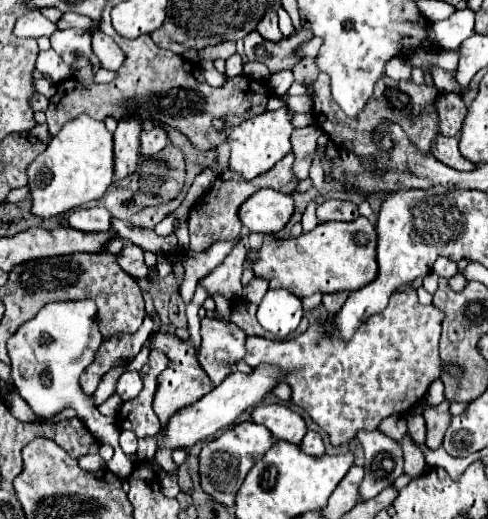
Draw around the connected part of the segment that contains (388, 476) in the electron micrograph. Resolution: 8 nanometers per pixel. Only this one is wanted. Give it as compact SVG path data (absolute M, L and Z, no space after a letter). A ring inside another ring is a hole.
M358 430L356 438L366 454L366 478L360 486L360 500L368 500L404 474L402 444L380 430Z

